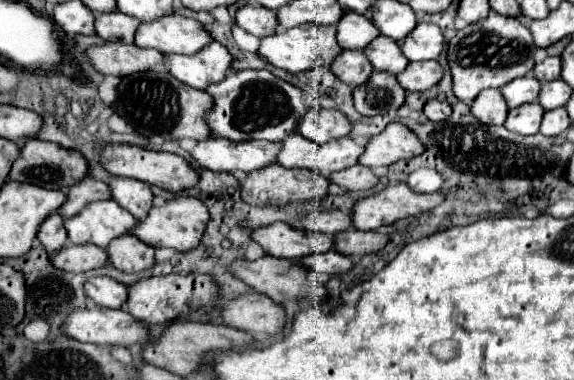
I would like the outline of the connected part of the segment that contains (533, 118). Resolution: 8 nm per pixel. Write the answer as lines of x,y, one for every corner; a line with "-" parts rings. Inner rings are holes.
538,102
522,104
518,108
508,110
508,118
506,118
504,126
516,134
524,134
524,136
536,134
540,120
542,120
542,114
544,114
544,110
538,106

